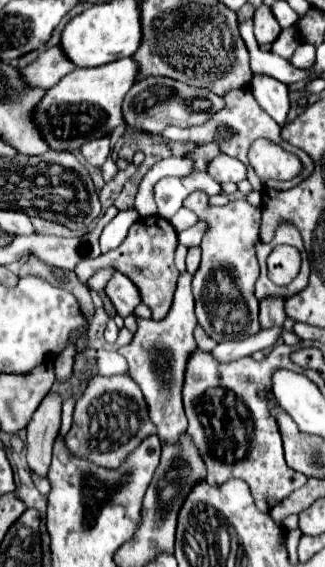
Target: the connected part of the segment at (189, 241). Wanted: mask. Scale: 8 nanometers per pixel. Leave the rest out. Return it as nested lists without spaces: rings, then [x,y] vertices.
[[[197,222],[193,228],[179,232],[179,244],[183,244],[185,248],[199,246],[199,242],[201,242],[201,238],[203,238],[205,230],[207,230],[207,224],[203,224],[203,222]]]

